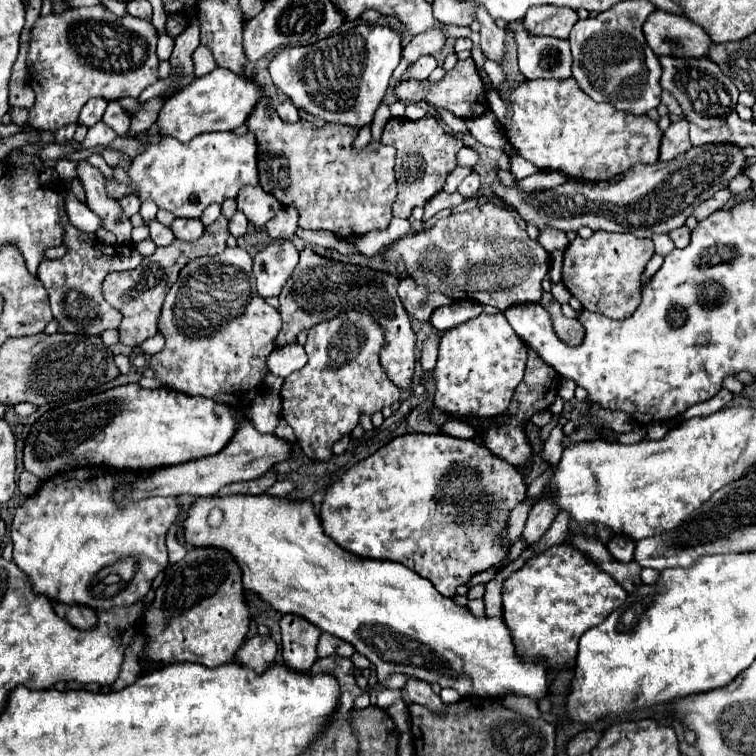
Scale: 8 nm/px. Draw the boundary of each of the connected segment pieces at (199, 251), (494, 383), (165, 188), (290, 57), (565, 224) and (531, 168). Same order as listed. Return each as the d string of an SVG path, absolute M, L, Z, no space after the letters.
M220 214L220 218L206 226L204 234L200 236L200 240L196 242L184 242L184 240L174 240L170 246L166 248L156 248L156 252L152 256L142 258L142 264L134 270L126 270L126 272L112 272L110 276L106 276L106 282L102 286L102 294L104 300L118 308L118 312L122 312L122 322L118 326L120 332L120 344L136 348L140 342L144 342L146 338L152 338L158 330L158 316L160 316L160 308L164 302L164 296L168 294L170 286L178 280L180 270L194 258L198 256L214 256L220 254L226 248L226 240L230 236L228 230L228 218L224 214Z
M480 314L474 320L468 320L466 324L454 326L444 332L440 340L440 350L438 350L438 362L432 372L434 380L434 406L446 412L452 418L458 420L482 420L482 418L492 418L496 414L502 414L508 410L514 388L524 376L524 366L528 360L528 346L516 336L504 314Z
M210 132L202 136L194 136L190 142L174 140L172 136L160 136L160 142L148 144L142 154L138 154L128 168L130 184L118 182L116 178L106 178L106 194L114 200L120 200L126 194L136 194L140 202L152 200L158 208L172 212L178 218L200 218L204 208L212 202L222 204L228 198L236 198L238 190L248 184L258 184L256 172L256 138L252 132L244 136L236 136L234 132Z
M356 24L310 46L280 50L268 64L272 82L296 108L320 116L324 122L362 128L372 122L388 80L400 62L402 32L392 26Z
M706 144L694 146L670 162L660 160L656 164L636 164L622 176L608 182L568 180L556 190L538 194L526 194L516 184L506 188L498 178L494 178L492 186L508 206L516 208L520 216L536 228L552 226L556 230L570 232L588 226L594 232L632 232L638 238L650 238L652 234L666 234L682 228L698 204L726 188L734 176L744 172L744 168L746 156L742 148L734 148L734 144Z
M512 154L512 156L510 156L510 172L512 172L516 178L526 178L526 176L538 172L538 168L536 168L534 164L530 164L528 160L524 160L522 156Z

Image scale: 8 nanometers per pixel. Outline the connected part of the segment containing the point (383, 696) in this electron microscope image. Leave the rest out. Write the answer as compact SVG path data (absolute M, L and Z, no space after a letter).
M382 690L378 694L378 702L376 704L386 710L394 700L400 700L400 698L402 698L402 690Z

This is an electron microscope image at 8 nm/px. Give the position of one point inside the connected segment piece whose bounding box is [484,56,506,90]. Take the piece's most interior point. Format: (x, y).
(495, 73)

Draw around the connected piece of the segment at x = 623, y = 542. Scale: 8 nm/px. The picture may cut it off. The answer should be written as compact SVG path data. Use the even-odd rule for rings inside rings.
M614 536L606 546L618 562L628 564L634 560L634 540L630 540L626 536Z

